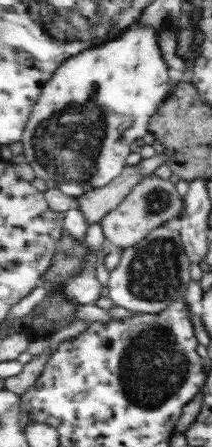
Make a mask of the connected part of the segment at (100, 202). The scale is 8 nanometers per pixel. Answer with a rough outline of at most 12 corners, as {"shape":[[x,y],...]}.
{"shape":[[165,155],[127,165],[110,183],[78,197],[89,224],[100,221]]}

